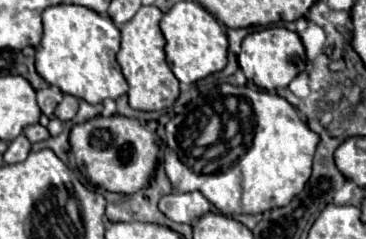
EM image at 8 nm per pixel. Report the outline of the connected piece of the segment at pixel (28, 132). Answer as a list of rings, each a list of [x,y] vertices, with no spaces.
[[[38,123],[38,125],[30,125],[30,127],[26,127],[26,129],[24,129],[24,135],[30,139],[30,143],[38,143],[38,141],[44,141],[44,139],[50,137],[48,129],[42,127],[40,123]]]

